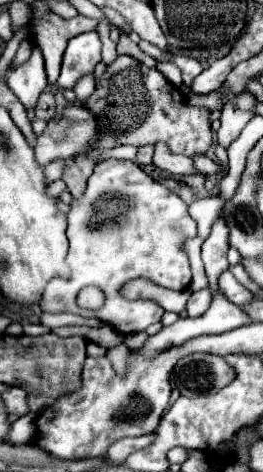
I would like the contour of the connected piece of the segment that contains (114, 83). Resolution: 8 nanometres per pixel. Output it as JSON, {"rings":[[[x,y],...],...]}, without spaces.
{"rings":[[[118,55],[116,61],[112,61],[106,67],[106,73],[102,75],[102,79],[96,85],[96,91],[82,103],[82,107],[86,107],[94,117],[96,117],[96,125],[98,125],[98,139],[96,143],[86,149],[80,151],[78,155],[70,157],[64,165],[64,175],[62,181],[66,183],[68,191],[72,193],[72,197],[80,197],[86,189],[86,181],[92,175],[94,167],[98,165],[96,159],[86,159],[88,151],[92,149],[112,149],[118,145],[134,145],[134,147],[142,147],[142,145],[156,145],[156,143],[166,143],[168,149],[172,153],[178,155],[204,155],[210,147],[212,147],[212,127],[210,127],[210,111],[208,109],[198,109],[198,107],[190,107],[186,103],[186,97],[180,93],[178,87],[174,87],[160,71],[156,69],[148,69],[146,65],[142,65],[138,59],[130,57],[130,55]]]}

